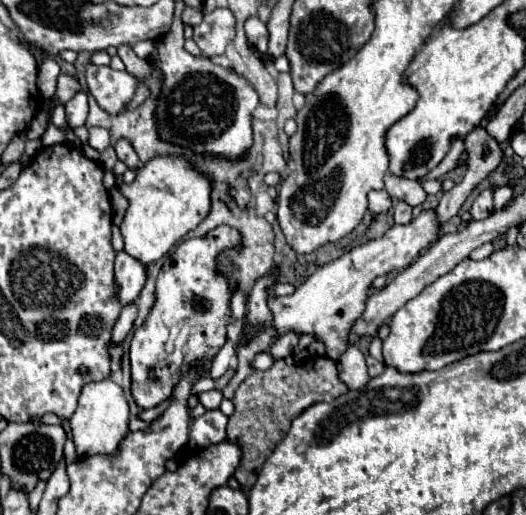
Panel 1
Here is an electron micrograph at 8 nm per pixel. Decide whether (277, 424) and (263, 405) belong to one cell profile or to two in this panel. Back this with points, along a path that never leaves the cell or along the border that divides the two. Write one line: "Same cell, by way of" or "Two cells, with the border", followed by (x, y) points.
Same cell, by way of (263, 420)

